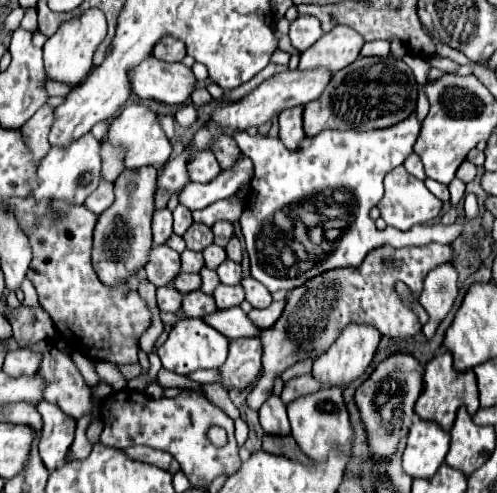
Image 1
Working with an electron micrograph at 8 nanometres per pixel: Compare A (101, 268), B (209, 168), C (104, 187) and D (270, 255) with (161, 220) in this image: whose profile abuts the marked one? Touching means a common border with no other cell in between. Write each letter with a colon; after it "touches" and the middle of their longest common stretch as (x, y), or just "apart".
A: touches (151, 227)
B: apart
C: apart
D: apart

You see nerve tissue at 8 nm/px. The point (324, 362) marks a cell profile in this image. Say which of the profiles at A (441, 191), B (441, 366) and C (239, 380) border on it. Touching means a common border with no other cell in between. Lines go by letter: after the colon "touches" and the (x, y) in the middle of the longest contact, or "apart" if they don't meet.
A: apart
B: apart
C: apart

